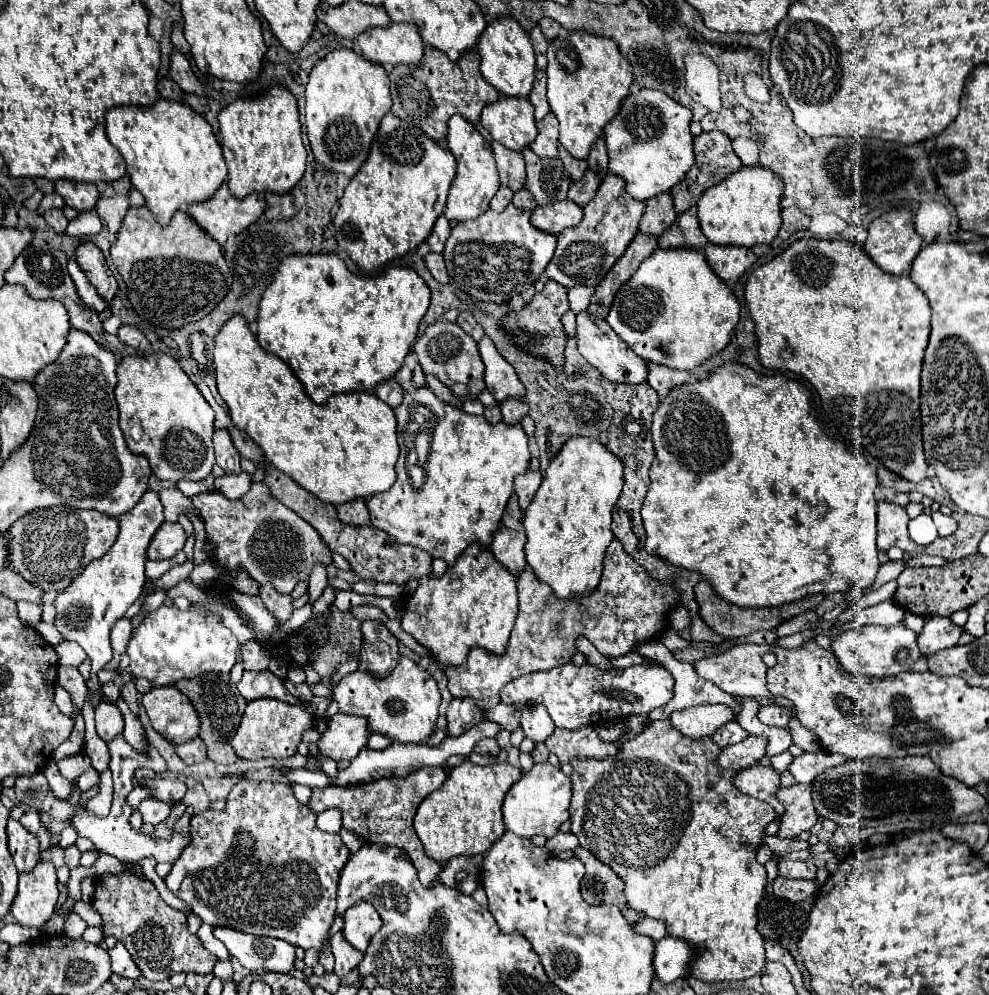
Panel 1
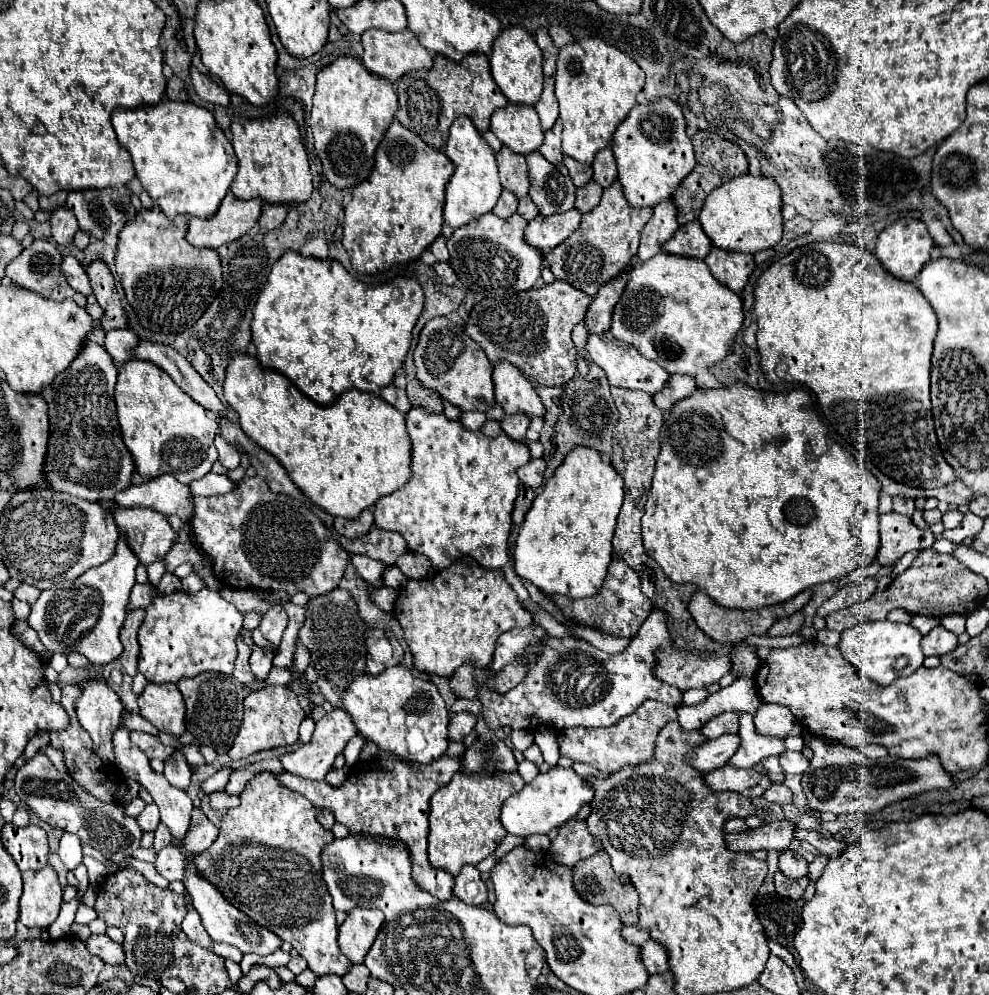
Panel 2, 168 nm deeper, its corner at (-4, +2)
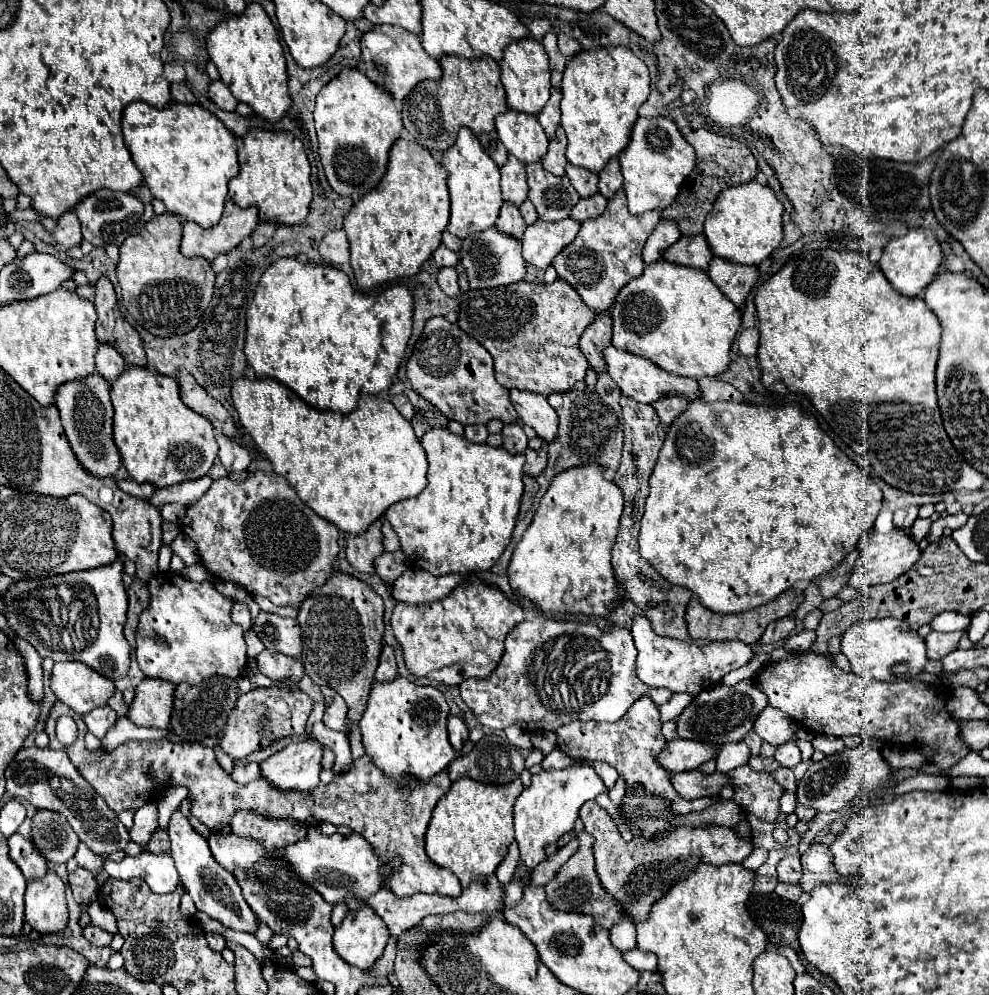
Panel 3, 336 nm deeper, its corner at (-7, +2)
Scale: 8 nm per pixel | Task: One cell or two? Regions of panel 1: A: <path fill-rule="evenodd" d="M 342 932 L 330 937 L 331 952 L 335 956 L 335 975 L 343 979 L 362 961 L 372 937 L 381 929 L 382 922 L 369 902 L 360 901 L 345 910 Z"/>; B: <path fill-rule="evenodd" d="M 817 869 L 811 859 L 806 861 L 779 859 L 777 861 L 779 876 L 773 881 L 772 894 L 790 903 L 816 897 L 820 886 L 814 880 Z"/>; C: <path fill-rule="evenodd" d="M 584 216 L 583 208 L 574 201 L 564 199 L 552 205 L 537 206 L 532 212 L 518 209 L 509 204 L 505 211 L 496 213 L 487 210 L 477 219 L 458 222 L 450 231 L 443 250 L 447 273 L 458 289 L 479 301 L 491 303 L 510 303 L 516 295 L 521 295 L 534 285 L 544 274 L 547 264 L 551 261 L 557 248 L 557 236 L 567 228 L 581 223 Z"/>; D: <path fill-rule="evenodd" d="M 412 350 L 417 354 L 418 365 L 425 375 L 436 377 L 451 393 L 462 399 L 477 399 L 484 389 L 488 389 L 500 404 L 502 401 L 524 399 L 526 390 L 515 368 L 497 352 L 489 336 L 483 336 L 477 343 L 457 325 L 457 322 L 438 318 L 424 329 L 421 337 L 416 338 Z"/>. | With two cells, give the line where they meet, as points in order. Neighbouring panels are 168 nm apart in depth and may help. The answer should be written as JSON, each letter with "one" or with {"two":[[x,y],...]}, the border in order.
{"A":{"two":[[342,931],[342,936],[362,953]]},"B":{"two":[[779,876],[796,878],[813,880]]},"C":{"two":[[531,212],[530,223],[535,228],[555,236]]},"D":{"two":[[478,343],[477,350],[483,364],[483,380],[486,387]]}}

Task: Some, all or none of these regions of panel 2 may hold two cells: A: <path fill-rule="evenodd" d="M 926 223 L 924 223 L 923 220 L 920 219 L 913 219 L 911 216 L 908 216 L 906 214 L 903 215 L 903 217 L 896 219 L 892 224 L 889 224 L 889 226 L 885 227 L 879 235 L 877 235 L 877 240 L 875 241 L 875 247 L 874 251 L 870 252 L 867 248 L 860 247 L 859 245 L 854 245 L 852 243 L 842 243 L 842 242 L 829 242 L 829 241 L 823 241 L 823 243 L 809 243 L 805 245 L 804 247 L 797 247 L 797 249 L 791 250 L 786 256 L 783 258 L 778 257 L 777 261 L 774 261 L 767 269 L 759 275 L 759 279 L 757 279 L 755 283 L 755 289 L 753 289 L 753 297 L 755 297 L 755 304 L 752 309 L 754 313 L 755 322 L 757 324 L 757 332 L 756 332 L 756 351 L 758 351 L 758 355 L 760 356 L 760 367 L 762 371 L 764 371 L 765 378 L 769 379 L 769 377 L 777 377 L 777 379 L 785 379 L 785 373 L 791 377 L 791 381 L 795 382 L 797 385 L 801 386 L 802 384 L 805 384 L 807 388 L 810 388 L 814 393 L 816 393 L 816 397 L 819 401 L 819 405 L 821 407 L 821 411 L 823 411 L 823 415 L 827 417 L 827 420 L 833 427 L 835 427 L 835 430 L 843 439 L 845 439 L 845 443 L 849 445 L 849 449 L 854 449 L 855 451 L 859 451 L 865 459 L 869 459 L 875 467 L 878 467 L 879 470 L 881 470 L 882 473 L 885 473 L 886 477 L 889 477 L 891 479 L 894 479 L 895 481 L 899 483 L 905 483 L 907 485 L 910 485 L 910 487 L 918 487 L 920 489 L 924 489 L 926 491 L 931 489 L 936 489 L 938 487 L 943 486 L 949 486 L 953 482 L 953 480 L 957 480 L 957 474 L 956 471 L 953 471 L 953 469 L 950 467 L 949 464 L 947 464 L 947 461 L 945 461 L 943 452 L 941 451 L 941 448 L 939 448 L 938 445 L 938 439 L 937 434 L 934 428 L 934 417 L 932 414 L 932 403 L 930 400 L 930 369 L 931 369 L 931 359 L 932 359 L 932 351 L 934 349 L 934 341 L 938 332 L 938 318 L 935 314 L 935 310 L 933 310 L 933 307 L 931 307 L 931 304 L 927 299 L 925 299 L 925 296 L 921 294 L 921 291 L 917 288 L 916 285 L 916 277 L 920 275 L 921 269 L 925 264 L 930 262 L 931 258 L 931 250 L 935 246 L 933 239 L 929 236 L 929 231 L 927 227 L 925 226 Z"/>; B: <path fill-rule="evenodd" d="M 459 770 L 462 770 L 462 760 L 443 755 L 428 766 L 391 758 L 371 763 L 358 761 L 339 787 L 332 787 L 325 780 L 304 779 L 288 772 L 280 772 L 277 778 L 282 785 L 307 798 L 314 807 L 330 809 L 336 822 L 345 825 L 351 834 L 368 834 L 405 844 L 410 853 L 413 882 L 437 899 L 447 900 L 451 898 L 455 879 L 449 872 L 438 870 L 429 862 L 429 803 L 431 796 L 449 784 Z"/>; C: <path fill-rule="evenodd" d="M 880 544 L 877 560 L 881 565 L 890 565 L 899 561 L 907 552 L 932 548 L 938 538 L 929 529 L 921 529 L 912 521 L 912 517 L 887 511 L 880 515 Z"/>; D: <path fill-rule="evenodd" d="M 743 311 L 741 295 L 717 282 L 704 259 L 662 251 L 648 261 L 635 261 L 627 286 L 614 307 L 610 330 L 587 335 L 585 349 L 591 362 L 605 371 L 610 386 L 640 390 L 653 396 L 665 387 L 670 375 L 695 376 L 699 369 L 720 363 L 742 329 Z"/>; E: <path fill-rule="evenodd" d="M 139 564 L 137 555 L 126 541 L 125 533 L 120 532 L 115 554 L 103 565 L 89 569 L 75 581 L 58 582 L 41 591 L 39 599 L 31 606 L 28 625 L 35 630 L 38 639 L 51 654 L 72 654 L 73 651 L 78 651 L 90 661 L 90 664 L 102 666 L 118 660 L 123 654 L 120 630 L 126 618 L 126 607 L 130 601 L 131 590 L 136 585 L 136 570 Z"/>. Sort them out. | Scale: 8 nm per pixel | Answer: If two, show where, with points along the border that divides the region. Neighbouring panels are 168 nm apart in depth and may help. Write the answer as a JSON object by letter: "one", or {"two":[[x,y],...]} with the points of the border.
{"A":{"two":[[873,251],[880,264],[891,274],[903,280],[914,281]]},"B":"one","C":"one","D":{"two":[[610,329],[610,332],[615,337],[633,346],[645,357],[654,360],[670,374]]},"E":"one"}

